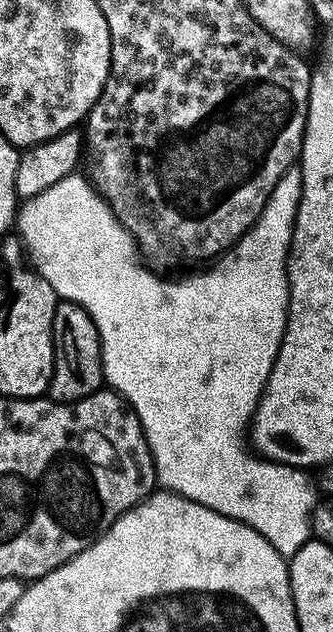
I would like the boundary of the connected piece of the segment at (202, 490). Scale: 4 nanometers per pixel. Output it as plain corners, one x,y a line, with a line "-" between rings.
292,166
278,179
279,188
274,191
272,201
267,203
264,217
254,222
250,231
239,240
237,249
231,249
221,256
207,271
198,271
195,275
186,275
183,279
165,279
153,266
145,267
141,263
140,248
133,235
122,226
110,204
98,194
89,182
82,179
67,177
61,179
52,189
40,193
36,197
25,200
16,216
16,231
22,236
22,242
34,257
34,262
42,276
52,285
59,300
80,305
92,317
102,342
102,374
105,382
126,400
129,407
136,413
140,425
146,434
150,452
154,458
154,474
157,482
165,490
183,495
186,499
196,501
208,509
230,519
238,519
256,529
273,545
283,557
295,555
305,543
312,539
312,516
316,506
316,483
310,479
305,470
289,467
287,463
276,463
265,457
259,457
248,446
248,428
251,426
254,411
258,408
258,400
266,388
270,370
278,356
282,344
282,334
286,331
286,313
290,306
290,277
288,260
292,255
292,240
294,238
294,218
298,215
298,205
293,196
285,191
289,183
301,184
302,171
299,166

